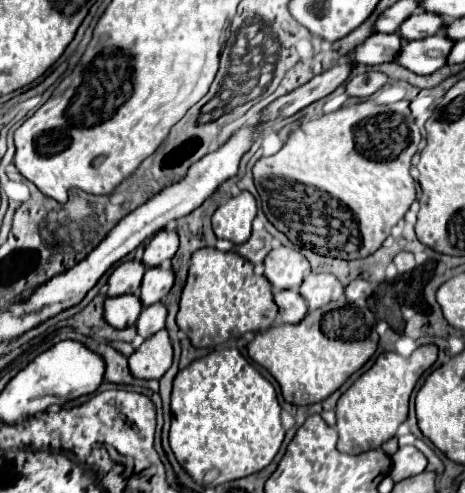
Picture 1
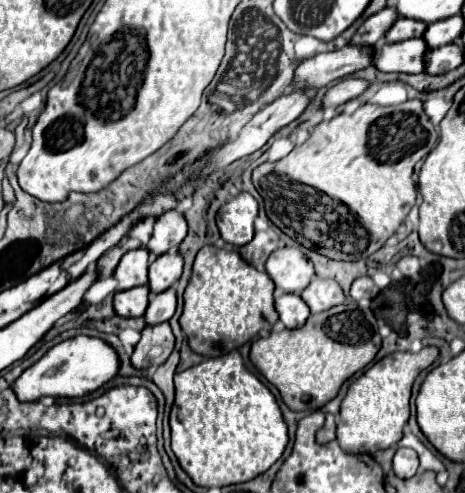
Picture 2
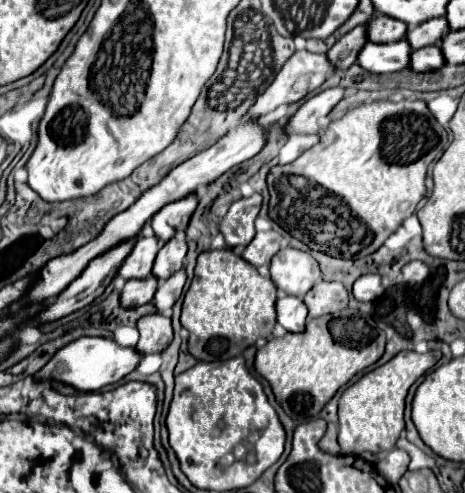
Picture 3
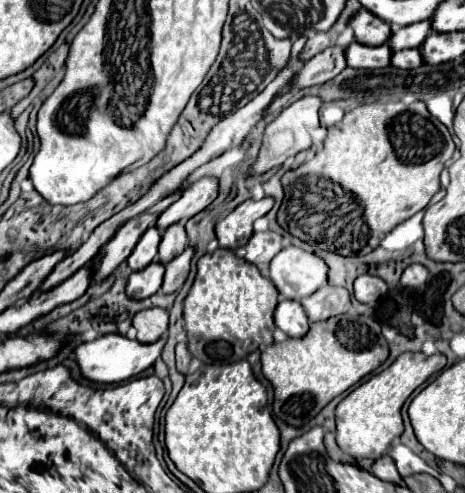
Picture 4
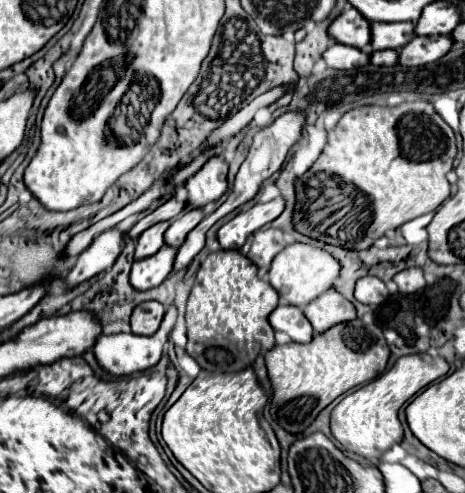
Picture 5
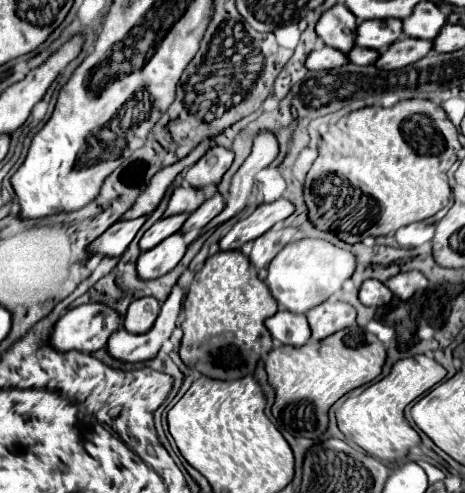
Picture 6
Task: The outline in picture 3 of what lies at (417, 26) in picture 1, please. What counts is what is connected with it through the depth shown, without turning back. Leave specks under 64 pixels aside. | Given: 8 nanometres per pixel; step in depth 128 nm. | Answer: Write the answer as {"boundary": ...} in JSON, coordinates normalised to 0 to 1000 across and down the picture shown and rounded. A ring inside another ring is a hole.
{"boundary":[[[813,32],[809,41],[791,45],[791,81],[809,89],[865,81],[873,65],[877,65],[877,53],[865,41],[843,41],[834,32]]]}

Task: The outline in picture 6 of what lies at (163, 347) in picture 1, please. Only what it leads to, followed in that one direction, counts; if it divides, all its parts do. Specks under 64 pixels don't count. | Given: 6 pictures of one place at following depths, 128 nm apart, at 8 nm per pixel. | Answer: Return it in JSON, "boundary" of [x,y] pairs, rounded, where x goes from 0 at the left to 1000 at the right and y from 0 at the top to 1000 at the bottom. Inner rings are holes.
{"boundary":[[[318,600],[318,604],[288,609],[267,641],[271,669],[284,677],[318,673],[318,665],[327,665],[340,645],[340,629],[344,629],[344,613],[335,604]]]}

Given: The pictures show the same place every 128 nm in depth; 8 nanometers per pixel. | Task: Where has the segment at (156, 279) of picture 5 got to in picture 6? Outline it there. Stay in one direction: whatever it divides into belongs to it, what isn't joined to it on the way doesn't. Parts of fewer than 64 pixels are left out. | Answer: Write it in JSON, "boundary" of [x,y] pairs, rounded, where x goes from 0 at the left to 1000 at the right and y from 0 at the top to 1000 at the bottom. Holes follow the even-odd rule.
{"boundary":[[[378,471],[378,475],[361,479],[361,487],[353,487],[353,495],[340,495],[335,503],[327,503],[327,511],[305,511],[292,531],[297,564],[335,568],[335,564],[361,556],[391,527],[400,503],[404,499],[396,491],[396,479],[387,479]]]}

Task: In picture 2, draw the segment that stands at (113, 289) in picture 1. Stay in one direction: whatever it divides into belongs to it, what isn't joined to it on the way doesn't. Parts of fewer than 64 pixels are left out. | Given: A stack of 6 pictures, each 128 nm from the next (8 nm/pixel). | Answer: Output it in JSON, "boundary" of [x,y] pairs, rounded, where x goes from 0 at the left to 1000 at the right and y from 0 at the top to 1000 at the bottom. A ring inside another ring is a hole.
{"boundary":[[[310,503],[280,507],[262,519],[258,535],[245,548],[245,564],[254,568],[249,592],[310,580],[318,572],[318,519],[323,511]]]}

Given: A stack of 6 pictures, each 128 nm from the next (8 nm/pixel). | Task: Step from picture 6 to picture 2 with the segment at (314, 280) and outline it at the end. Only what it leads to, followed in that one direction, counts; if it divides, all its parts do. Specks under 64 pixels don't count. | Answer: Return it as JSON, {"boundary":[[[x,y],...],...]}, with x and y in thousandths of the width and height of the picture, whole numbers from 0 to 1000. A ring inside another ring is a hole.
{"boundary":[[[598,503],[572,531],[572,552],[611,592],[645,596],[675,560],[671,531],[637,503]]]}

